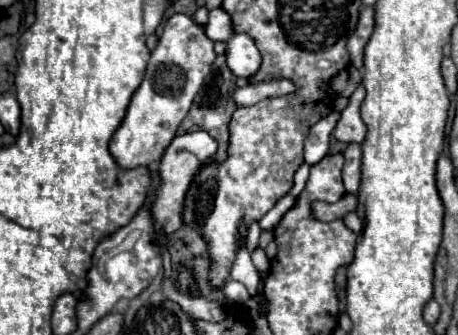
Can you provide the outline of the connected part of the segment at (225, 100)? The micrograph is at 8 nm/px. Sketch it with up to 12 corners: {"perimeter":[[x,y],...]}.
{"perimeter":[[225,55],[197,93],[179,133],[199,125],[219,141],[215,161],[227,159],[237,77]]}

